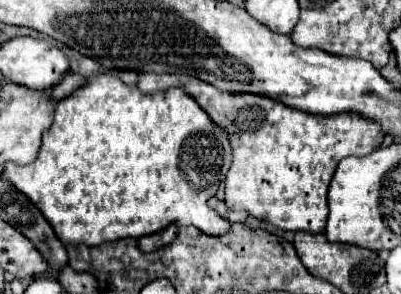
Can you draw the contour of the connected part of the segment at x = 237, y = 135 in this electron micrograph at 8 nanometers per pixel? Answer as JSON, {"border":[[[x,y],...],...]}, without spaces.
{"border":[[[139,74],[137,88],[141,92],[159,92],[171,88],[183,88],[195,102],[209,114],[209,118],[229,132],[229,144],[233,150],[233,162],[225,178],[225,204],[229,210],[245,210],[253,218],[273,224],[281,230],[291,232],[311,232],[319,234],[325,230],[327,222],[327,188],[333,172],[341,158],[345,156],[365,156],[377,150],[383,142],[379,124],[365,120],[359,114],[339,114],[339,116],[311,116],[293,108],[285,108],[281,102],[263,98],[257,94],[237,94],[221,92],[215,86],[175,74]]]}

